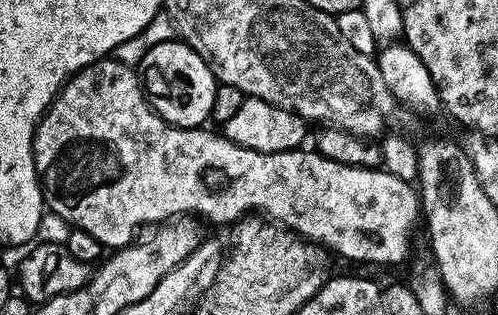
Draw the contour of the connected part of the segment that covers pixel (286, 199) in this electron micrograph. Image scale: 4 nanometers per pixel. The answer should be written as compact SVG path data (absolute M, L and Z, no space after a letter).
M115 56L100 58L98 62L78 70L75 75L63 83L63 89L56 94L55 101L48 106L46 114L40 118L39 124L35 128L31 147L35 157L35 170L39 173L39 185L43 188L43 201L46 209L50 213L61 216L74 229L89 232L89 236L96 238L105 248L130 246L136 237L135 226L151 228L156 224L162 224L180 216L198 216L203 220L208 218L211 222L234 224L252 212L262 212L272 223L295 231L298 237L305 238L309 242L322 244L328 251L336 250L341 257L348 258L351 262L376 262L379 266L391 266L394 262L401 261L403 256L410 252L411 233L414 232L415 225L418 222L420 225L421 222L421 199L418 189L412 183L391 175L384 168L350 166L341 164L337 160L329 160L325 156L321 156L319 151L314 148L269 152L268 154L257 152L239 146L236 142L231 142L223 137L222 133L215 131L214 134L213 131L207 129L171 126L160 114L155 113L151 103L147 101L147 95L143 93L143 84L139 80L138 73L132 67L125 65Z

